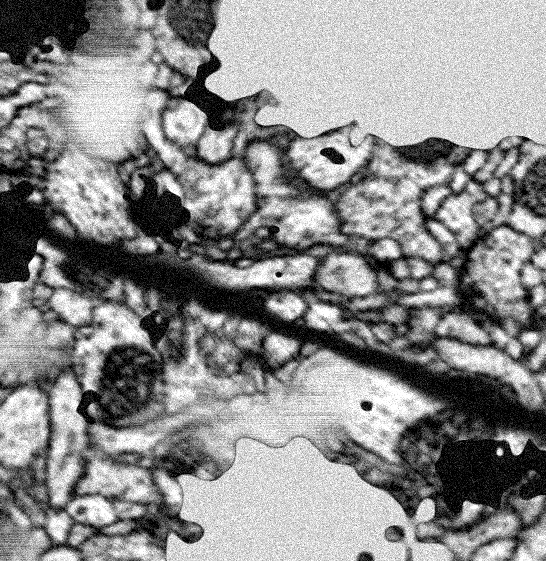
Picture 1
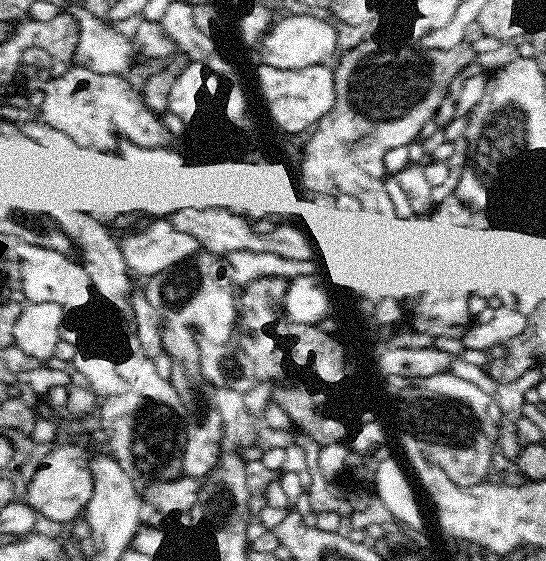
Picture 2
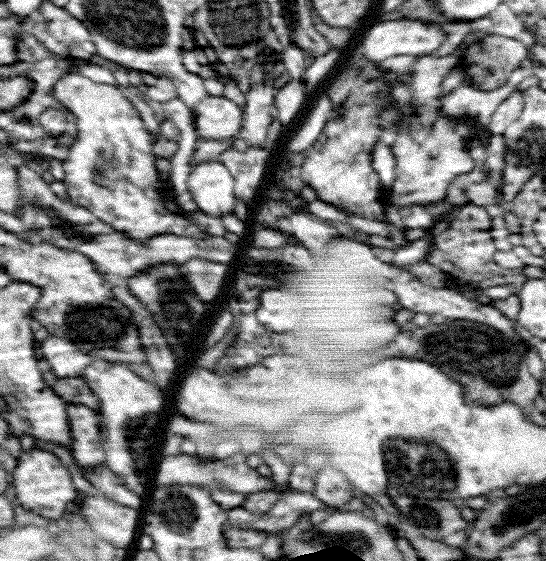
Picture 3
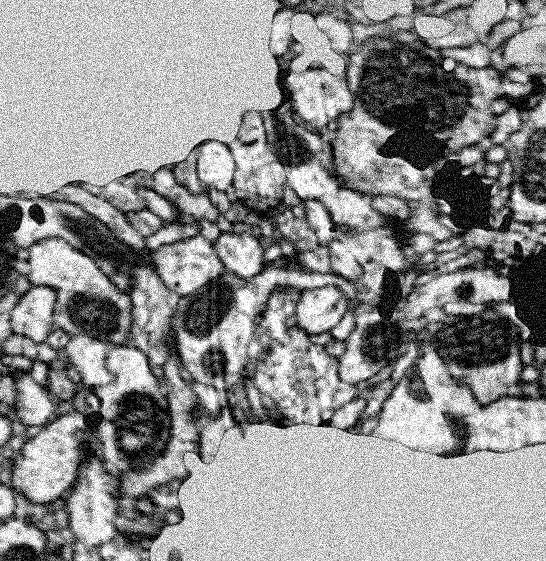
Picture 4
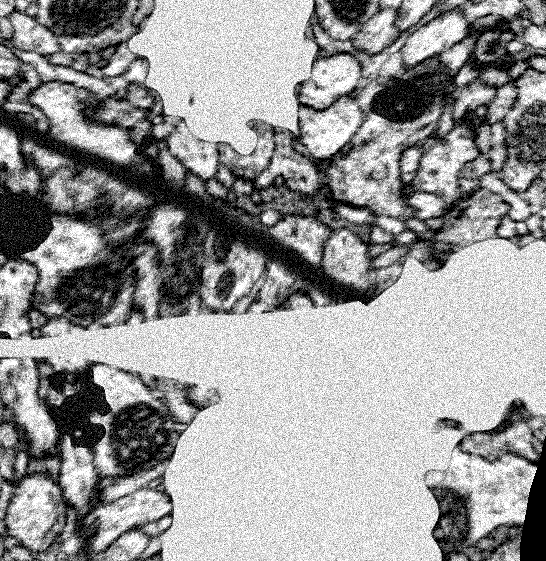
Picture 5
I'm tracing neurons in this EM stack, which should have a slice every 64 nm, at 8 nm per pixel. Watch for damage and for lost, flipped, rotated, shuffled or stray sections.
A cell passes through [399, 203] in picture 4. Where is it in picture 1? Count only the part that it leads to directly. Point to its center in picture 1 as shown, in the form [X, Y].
[387, 250]

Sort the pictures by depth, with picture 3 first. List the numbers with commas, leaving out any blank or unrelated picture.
3, 5, 1, 2, 4

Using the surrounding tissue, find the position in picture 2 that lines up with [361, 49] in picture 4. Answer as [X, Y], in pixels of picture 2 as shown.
[349, 49]

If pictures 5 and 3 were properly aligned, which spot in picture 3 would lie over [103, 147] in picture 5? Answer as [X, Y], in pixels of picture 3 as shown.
[130, 166]

